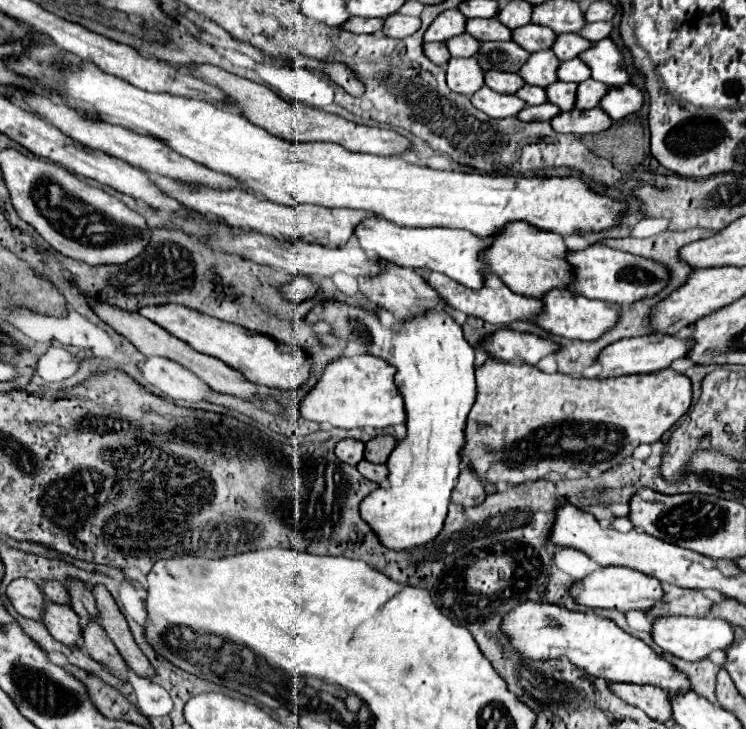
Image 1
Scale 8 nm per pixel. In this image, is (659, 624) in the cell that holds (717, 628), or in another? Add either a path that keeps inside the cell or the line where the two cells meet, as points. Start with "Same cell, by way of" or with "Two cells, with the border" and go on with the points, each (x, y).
Same cell, by way of (703, 634)

